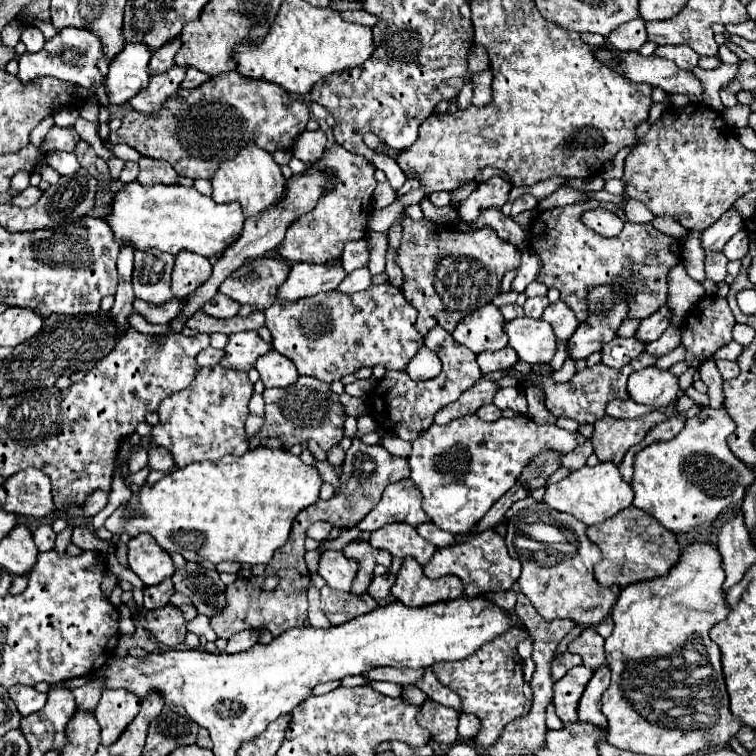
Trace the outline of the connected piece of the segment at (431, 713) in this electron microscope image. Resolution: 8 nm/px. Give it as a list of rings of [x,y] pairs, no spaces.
[[[425,701],[417,721],[421,727],[425,727],[431,733],[433,741],[443,745],[453,745],[457,741],[459,713],[455,709],[441,707],[435,701]]]

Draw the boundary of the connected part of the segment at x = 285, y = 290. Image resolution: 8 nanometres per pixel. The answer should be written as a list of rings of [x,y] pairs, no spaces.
[[[295,263],[287,281],[277,289],[277,299],[299,301],[323,291],[333,291],[343,281],[343,267],[327,267],[313,263]]]

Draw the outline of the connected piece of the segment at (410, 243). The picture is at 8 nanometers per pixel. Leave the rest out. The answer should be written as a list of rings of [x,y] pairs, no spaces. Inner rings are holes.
[[[403,215],[401,223],[403,241],[397,251],[397,265],[403,271],[401,291],[419,311],[417,331],[421,335],[435,325],[451,333],[465,315],[491,303],[501,291],[503,275],[519,267],[519,249],[499,239],[491,227],[459,233],[451,225],[443,227],[427,219],[417,223],[409,215]]]

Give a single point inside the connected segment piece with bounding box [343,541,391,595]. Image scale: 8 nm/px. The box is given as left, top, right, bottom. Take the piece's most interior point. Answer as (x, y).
(367, 557)

